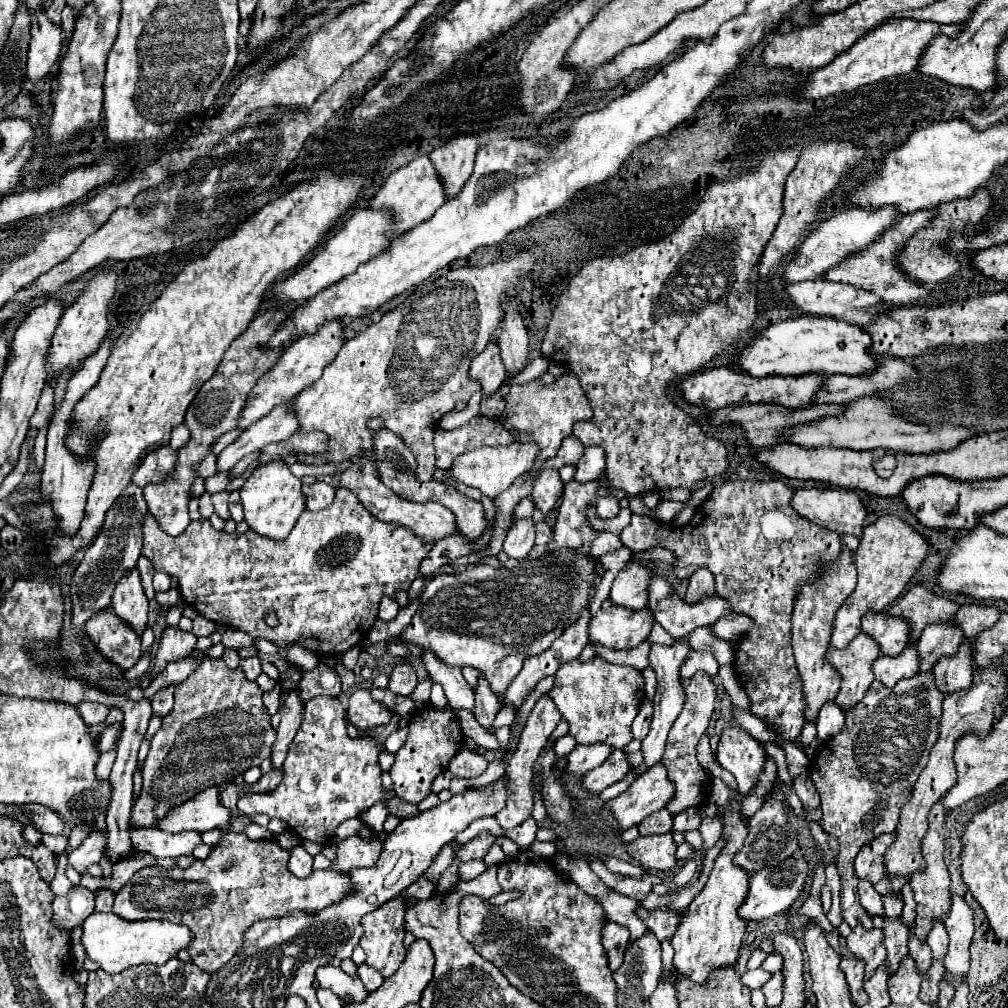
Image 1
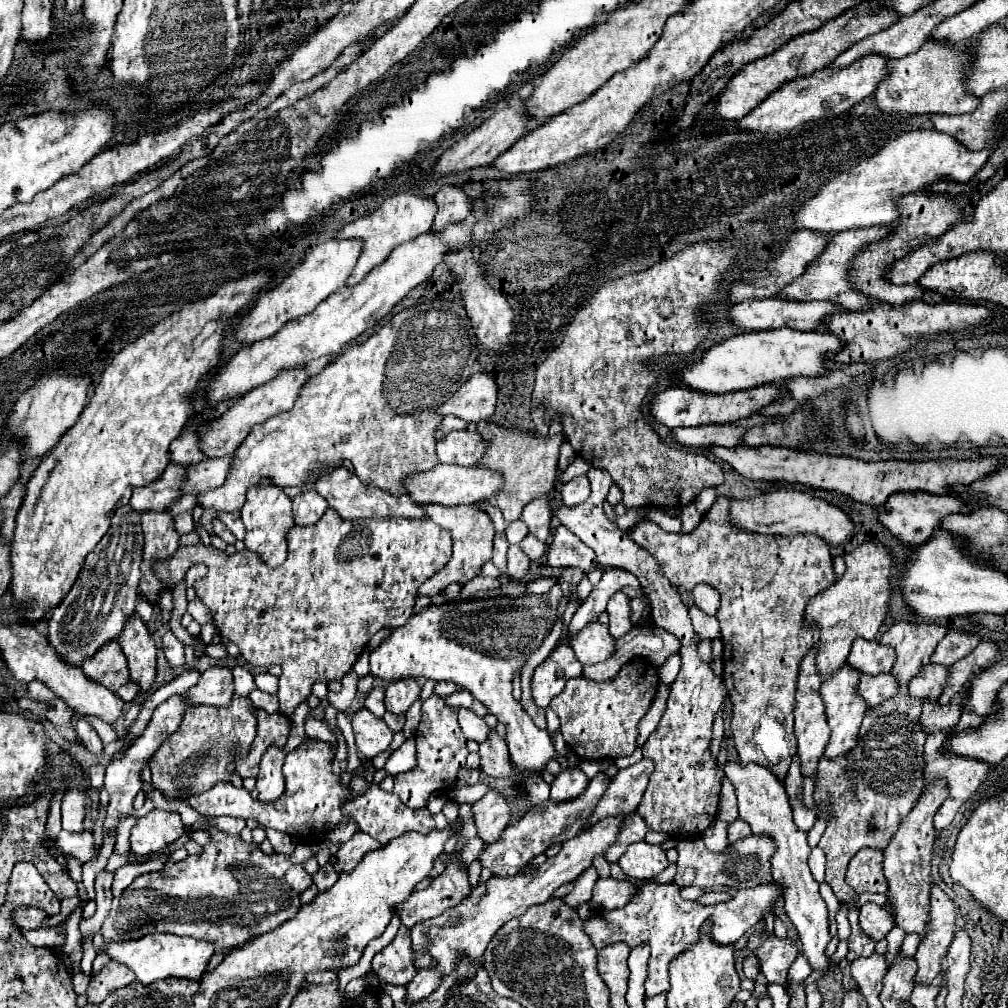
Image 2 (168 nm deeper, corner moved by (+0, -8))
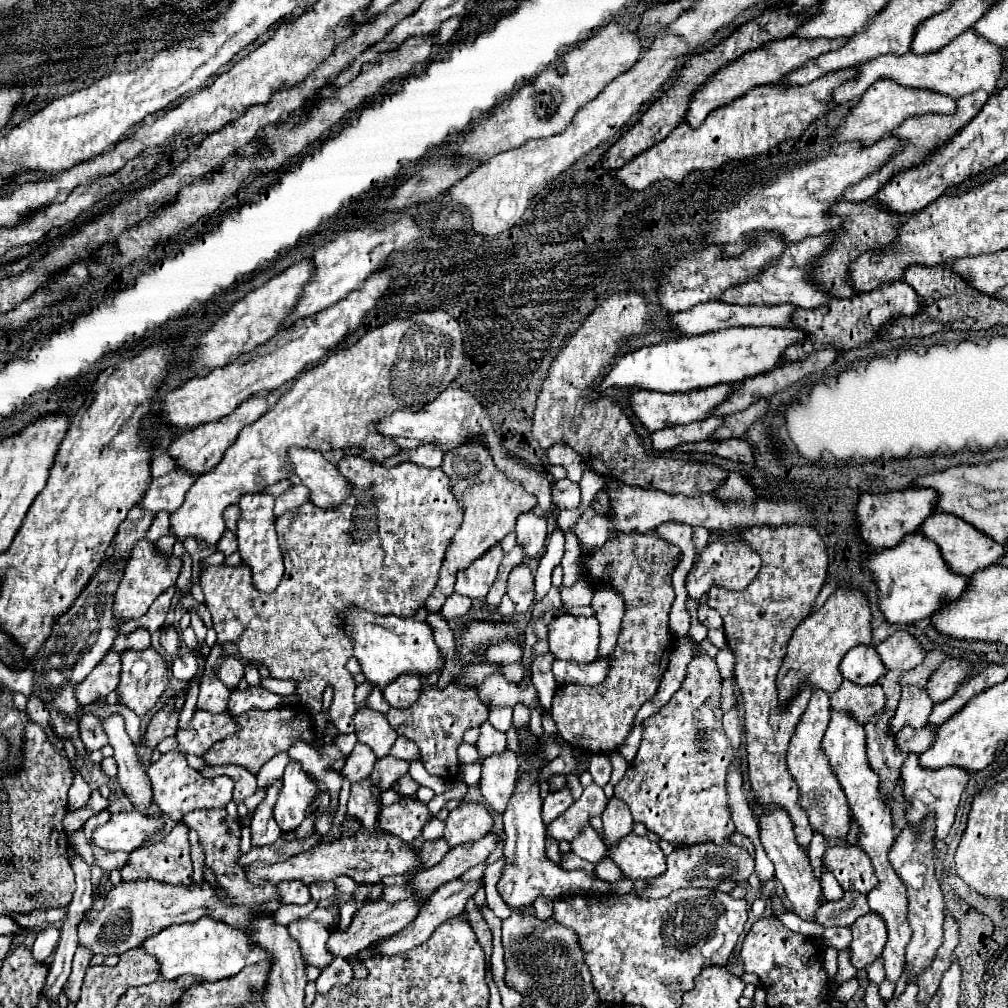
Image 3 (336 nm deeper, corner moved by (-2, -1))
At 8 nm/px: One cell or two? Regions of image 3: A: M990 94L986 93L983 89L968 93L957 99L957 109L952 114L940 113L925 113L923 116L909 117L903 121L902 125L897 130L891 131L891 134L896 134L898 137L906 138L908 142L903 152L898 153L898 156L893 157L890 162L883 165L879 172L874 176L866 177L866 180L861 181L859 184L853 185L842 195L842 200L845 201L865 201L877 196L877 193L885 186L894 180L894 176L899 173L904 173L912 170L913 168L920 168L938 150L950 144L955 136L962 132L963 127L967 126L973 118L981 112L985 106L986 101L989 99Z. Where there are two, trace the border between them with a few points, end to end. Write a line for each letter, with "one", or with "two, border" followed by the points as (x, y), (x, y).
A: one

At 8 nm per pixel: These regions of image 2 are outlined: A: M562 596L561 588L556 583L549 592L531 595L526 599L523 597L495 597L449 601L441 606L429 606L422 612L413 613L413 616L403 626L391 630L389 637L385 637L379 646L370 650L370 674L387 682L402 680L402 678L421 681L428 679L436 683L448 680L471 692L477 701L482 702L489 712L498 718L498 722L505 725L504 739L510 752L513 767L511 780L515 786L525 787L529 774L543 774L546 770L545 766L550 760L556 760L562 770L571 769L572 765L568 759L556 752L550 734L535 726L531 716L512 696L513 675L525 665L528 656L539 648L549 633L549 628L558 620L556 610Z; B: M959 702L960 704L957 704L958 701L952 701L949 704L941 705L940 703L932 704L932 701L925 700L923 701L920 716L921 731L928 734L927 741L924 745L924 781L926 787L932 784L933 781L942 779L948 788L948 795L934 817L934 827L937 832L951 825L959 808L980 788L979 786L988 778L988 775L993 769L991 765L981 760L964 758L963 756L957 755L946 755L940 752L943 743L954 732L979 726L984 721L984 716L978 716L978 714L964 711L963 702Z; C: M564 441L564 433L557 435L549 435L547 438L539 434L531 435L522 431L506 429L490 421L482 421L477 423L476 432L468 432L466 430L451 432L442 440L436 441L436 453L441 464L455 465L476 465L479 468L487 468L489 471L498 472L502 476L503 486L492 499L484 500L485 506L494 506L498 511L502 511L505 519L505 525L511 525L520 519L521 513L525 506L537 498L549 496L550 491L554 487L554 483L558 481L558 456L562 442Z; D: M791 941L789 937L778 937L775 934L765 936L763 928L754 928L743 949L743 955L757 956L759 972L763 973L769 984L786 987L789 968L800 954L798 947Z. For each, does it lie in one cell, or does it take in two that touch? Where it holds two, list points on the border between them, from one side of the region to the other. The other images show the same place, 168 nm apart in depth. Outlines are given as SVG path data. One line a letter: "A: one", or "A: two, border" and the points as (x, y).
A: one
B: two, border (963, 710), (953, 727), (944, 732), (930, 733), (928, 735)
C: two, border (476, 430), (487, 445), (476, 464)
D: one

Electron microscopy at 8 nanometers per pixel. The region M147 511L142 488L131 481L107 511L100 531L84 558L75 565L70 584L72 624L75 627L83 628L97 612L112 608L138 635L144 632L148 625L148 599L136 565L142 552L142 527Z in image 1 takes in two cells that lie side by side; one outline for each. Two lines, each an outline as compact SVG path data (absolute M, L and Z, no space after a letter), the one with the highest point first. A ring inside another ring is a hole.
M131 481L107 511L100 531L84 558L75 565L70 584L72 624L75 627L83 628L97 612L110 608L115 585L127 571L136 567L142 552L142 527L147 511L142 488Z
M137 567L127 571L115 585L110 608L138 635L144 632L148 625L148 599Z

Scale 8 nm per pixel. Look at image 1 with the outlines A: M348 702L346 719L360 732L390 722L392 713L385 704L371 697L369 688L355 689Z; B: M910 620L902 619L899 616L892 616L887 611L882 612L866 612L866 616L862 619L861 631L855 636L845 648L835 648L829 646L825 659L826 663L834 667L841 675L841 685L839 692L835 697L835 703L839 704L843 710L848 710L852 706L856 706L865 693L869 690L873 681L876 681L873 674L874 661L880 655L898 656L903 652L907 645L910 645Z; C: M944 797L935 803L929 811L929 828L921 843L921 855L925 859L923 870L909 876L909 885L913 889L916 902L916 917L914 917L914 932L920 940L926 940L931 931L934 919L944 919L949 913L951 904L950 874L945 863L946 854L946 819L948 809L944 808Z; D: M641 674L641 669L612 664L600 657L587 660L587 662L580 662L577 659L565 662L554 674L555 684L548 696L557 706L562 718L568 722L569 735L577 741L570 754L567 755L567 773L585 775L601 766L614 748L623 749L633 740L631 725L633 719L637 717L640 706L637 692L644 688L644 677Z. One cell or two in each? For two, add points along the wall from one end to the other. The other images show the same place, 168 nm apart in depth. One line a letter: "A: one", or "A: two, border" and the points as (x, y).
A: one
B: two, border (862, 632), (864, 631), (871, 637), (880, 648), (882, 654)
C: one
D: two, border (577, 744), (604, 742), (613, 749)

